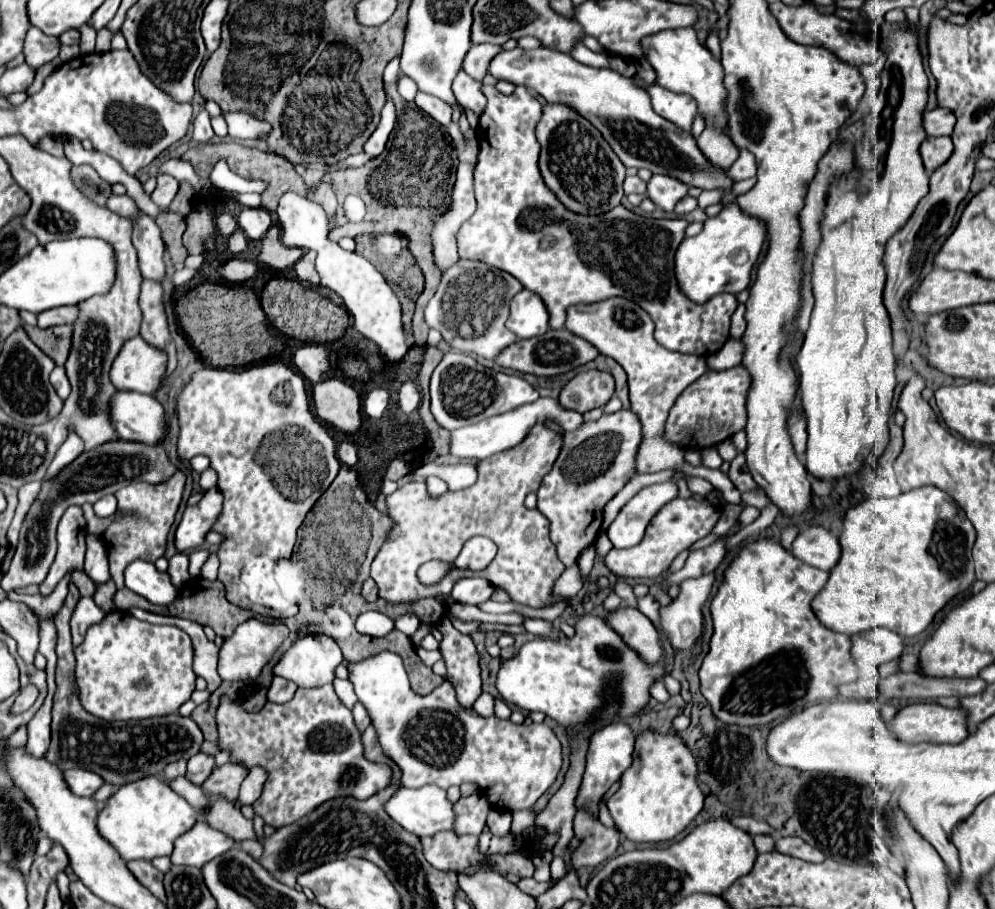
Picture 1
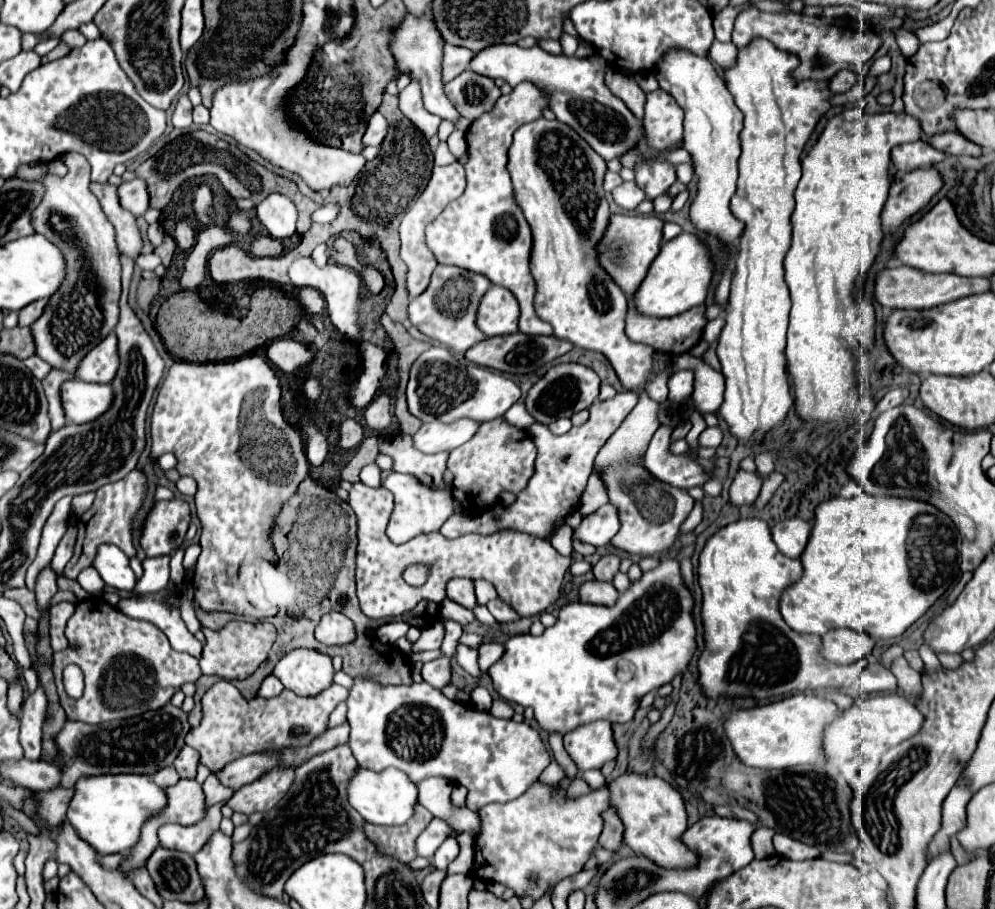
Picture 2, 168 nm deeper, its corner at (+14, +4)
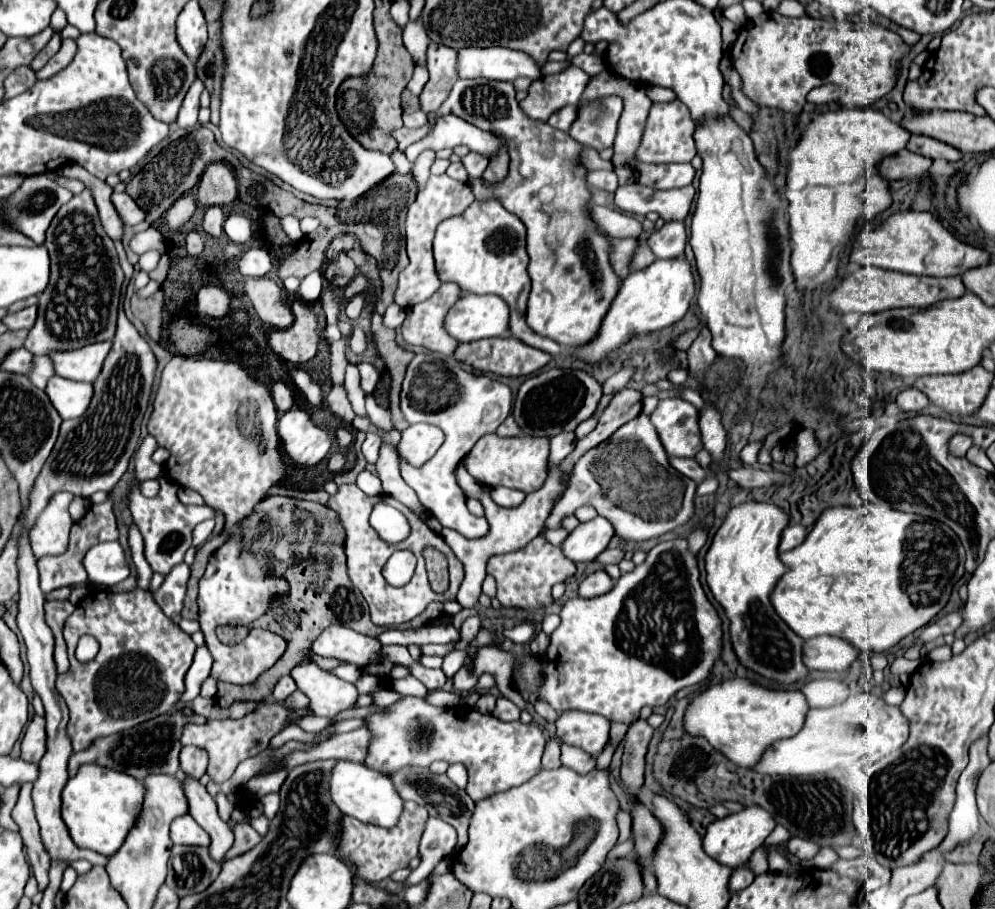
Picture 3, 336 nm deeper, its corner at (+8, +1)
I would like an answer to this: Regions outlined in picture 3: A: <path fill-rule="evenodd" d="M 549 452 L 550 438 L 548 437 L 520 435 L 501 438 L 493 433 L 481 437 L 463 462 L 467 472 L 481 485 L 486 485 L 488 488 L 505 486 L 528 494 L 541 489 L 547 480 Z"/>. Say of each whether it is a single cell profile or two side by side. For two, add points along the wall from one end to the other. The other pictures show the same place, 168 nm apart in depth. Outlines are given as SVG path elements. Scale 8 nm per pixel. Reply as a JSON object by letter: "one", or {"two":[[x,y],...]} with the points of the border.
{"A":"one"}

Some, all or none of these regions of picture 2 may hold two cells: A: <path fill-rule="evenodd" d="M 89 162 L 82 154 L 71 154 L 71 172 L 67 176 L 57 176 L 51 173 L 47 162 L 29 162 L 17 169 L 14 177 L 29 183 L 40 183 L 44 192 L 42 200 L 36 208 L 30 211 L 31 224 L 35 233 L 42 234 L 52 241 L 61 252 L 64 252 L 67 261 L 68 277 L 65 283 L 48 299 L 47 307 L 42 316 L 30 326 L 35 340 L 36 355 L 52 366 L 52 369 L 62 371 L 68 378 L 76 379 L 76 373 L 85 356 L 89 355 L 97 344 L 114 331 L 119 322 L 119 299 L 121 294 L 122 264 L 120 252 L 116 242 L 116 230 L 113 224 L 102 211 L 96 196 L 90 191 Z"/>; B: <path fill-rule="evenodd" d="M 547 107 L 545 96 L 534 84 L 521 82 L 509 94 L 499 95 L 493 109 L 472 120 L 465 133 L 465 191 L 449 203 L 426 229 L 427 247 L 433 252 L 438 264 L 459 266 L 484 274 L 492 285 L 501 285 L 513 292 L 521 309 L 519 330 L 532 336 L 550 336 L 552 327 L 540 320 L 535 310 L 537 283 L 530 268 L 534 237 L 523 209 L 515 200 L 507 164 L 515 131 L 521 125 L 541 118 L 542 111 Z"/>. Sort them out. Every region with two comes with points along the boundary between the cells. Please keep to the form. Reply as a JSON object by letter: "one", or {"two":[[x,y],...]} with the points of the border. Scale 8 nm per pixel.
{"A":"one","B":"one"}

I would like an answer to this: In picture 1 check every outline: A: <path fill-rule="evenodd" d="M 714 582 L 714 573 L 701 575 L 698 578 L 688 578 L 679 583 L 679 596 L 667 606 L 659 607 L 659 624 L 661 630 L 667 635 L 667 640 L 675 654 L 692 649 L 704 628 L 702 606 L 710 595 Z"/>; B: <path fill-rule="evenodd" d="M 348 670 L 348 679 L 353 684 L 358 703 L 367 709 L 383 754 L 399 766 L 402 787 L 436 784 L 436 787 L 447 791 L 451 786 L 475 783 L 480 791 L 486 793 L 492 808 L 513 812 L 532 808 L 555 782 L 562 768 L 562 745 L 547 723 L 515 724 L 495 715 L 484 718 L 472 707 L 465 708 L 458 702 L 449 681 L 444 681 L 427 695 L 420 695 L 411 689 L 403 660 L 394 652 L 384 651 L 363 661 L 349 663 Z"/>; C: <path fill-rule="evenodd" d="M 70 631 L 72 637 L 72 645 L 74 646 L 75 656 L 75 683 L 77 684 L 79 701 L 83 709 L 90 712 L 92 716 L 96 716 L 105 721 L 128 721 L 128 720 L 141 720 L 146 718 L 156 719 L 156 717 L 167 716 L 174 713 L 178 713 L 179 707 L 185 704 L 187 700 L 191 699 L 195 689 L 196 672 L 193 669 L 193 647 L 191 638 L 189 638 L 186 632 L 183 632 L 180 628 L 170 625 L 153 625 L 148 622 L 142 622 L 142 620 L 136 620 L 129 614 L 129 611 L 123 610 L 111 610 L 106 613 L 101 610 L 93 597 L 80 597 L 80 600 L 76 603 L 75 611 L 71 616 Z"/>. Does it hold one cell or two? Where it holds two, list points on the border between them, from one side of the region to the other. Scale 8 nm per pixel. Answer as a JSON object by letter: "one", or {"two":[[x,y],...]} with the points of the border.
{"A":"one","B":"one","C":{"two":[[106,613],[97,623],[93,623],[86,630],[82,641],[74,648]]}}

